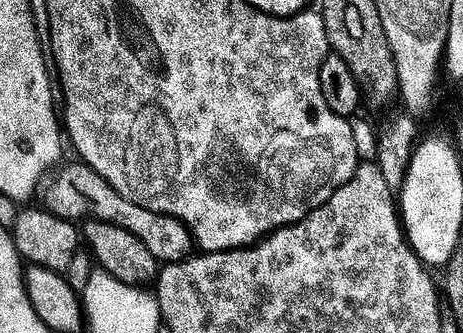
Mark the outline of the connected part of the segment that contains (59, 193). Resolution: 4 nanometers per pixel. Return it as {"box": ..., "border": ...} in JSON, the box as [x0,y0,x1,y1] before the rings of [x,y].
{"box":[44,160,195,264],"border":[[[73,160],[70,166],[60,167],[61,175],[53,182],[53,187],[45,194],[44,209],[57,218],[66,218],[74,224],[84,223],[86,220],[94,222],[106,222],[115,224],[131,236],[135,236],[140,245],[155,256],[158,263],[168,264],[170,262],[183,262],[190,257],[194,249],[195,239],[188,226],[184,226],[177,218],[168,218],[166,214],[156,214],[147,208],[139,208],[139,204],[131,204],[115,188],[109,184],[97,172],[90,169],[80,160]]]}

